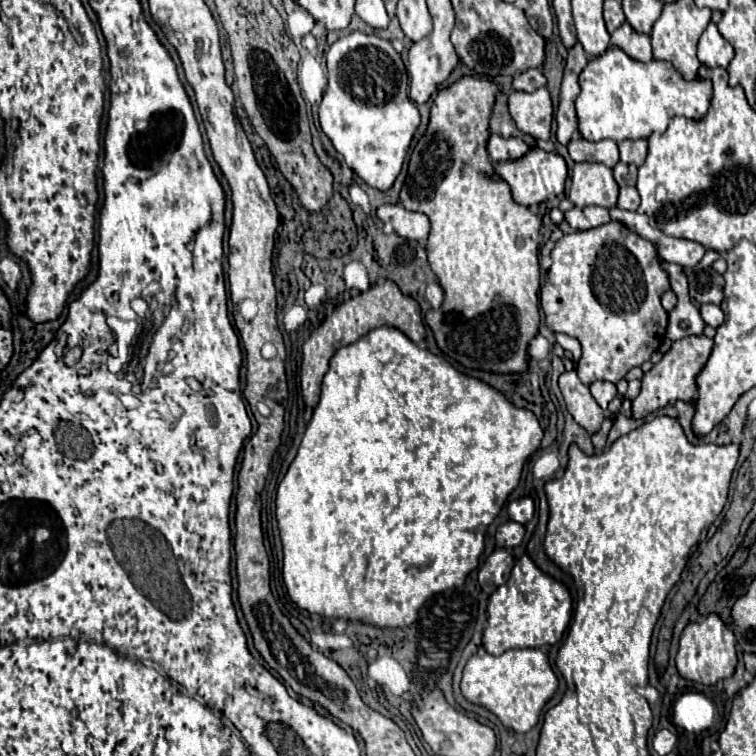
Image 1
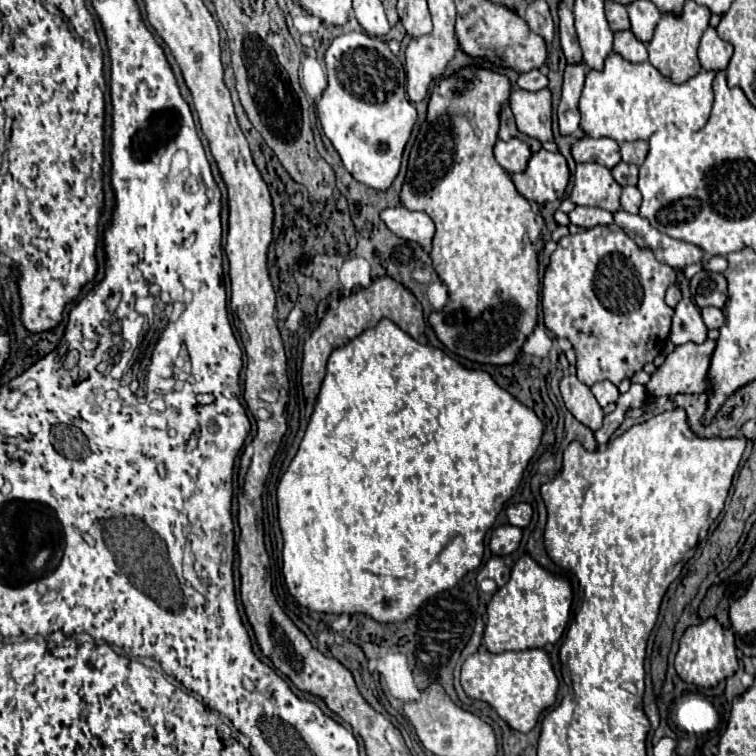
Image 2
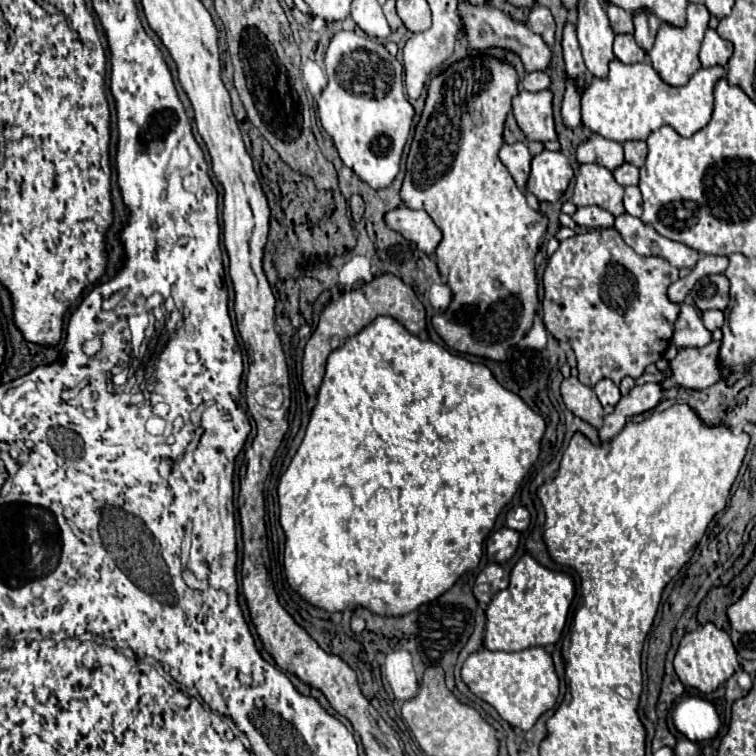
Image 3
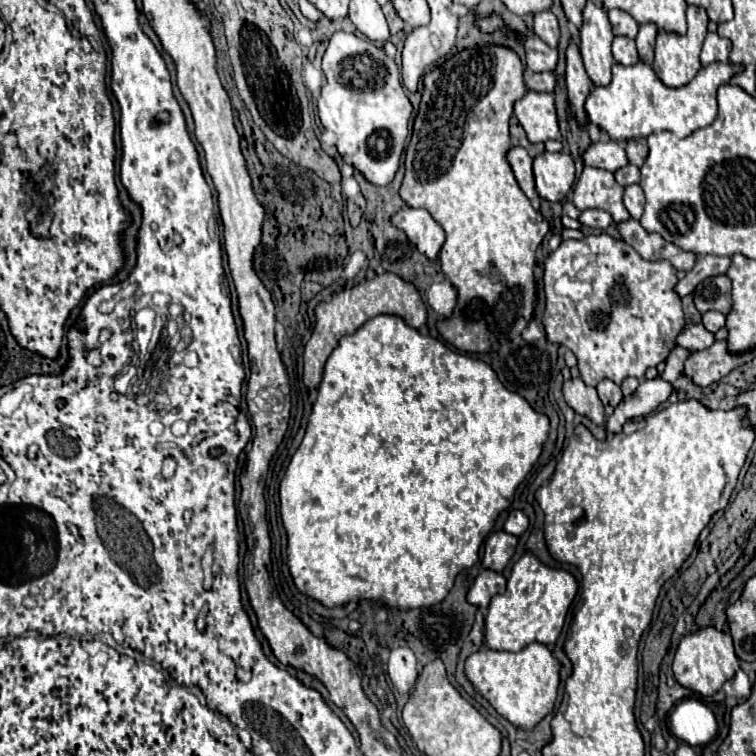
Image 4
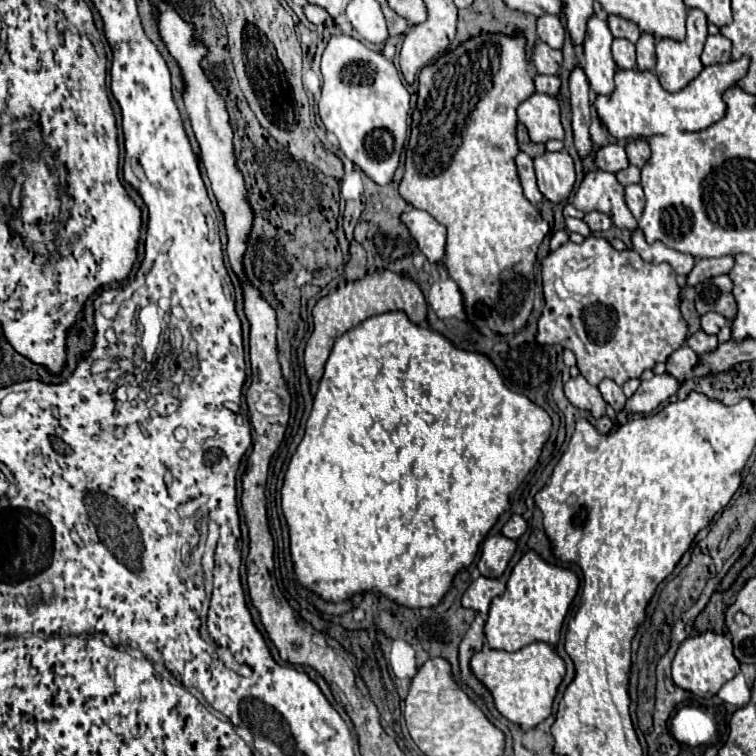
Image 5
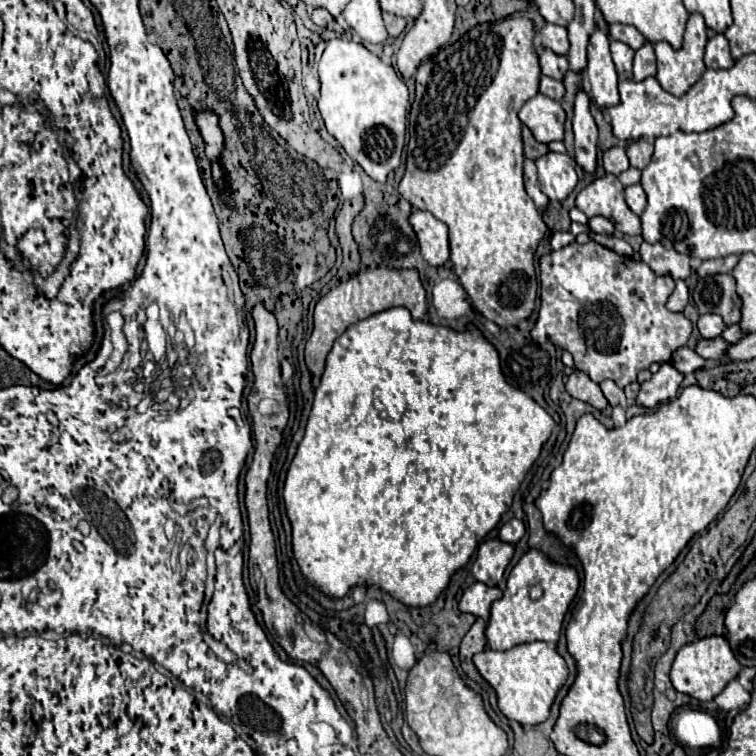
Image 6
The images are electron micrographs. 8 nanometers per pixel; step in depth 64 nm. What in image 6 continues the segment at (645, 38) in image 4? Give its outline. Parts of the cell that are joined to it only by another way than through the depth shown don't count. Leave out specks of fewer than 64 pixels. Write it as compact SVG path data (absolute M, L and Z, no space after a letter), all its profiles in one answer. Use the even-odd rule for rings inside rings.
M646 42L640 50L636 50L632 80L640 82L640 80L646 80L646 78L650 78L654 74L656 74L656 56L654 56L652 44Z

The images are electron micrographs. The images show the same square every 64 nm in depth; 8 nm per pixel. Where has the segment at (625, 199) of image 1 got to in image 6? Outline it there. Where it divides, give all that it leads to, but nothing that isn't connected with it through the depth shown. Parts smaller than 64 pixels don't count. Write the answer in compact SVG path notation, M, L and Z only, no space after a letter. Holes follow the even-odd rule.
M634 184L634 186L628 186L626 188L626 204L630 206L630 210L634 214L642 214L644 212L644 206L646 206L646 194L642 190L640 184Z

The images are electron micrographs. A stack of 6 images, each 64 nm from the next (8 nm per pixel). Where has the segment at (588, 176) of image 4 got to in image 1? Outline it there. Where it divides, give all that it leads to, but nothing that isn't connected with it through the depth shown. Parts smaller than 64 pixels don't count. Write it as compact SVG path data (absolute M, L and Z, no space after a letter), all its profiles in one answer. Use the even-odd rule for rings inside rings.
M596 162L576 164L572 170L570 200L576 206L616 206L618 184L612 176L612 168Z

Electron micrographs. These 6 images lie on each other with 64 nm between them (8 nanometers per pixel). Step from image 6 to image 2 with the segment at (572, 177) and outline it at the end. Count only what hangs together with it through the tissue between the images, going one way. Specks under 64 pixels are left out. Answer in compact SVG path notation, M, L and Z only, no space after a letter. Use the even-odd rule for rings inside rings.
M542 148L540 152L532 154L522 174L512 174L512 180L526 200L542 204L564 196L570 170L560 152L548 152Z

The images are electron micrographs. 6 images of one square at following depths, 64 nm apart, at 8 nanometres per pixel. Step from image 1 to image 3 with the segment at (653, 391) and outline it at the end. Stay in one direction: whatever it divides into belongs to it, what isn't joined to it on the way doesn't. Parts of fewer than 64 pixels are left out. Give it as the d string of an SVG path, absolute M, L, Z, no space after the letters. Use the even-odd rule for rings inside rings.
M710 342L704 348L684 348L678 352L678 356L670 362L672 376L662 382L662 386L668 390L674 384L692 388L692 390L704 390L712 384L716 384L722 378L722 368L718 364L718 350L720 342Z

